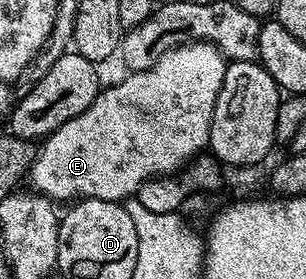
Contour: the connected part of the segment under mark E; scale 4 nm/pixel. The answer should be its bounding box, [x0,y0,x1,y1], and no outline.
[29,41,228,202]

